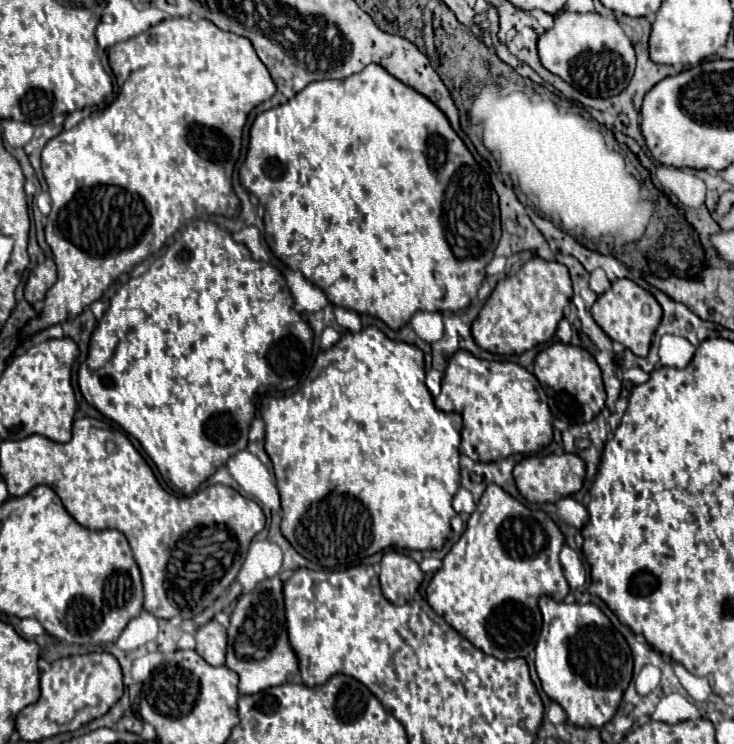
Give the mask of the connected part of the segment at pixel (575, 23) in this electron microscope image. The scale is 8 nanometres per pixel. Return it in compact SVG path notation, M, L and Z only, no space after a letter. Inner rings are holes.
M558 12L554 16L554 26L538 40L538 56L546 70L592 98L620 94L628 86L636 68L634 48L622 26L614 18L604 18L598 12Z

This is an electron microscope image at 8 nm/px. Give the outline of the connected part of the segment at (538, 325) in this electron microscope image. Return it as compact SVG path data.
M532 258L518 274L506 276L496 284L480 316L472 324L472 336L480 348L500 356L532 350L554 338L556 326L564 318L564 308L570 304L572 294L572 280L564 264Z

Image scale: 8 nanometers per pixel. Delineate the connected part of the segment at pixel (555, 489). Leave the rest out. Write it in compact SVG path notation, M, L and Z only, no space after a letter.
M550 454L550 456L530 456L524 458L514 466L514 478L520 494L528 502L544 504L544 502L558 502L560 498L566 498L570 494L576 494L582 488L582 480L586 474L586 466L576 454Z

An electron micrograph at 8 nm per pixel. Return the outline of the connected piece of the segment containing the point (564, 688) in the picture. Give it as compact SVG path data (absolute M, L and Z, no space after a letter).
M542 596L540 612L544 624L536 644L536 672L544 692L566 710L574 726L604 726L614 716L632 680L632 652L628 642L594 604L566 604Z

